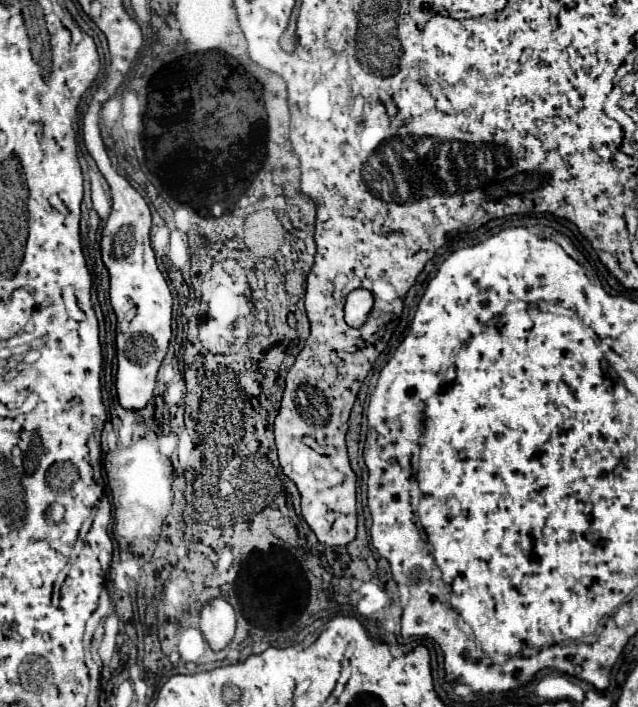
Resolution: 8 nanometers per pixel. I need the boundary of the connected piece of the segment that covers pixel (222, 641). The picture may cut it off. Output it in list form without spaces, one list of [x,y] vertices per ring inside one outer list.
[[[212,599],[200,611],[200,629],[214,651],[224,649],[236,629],[236,613],[226,599]]]

